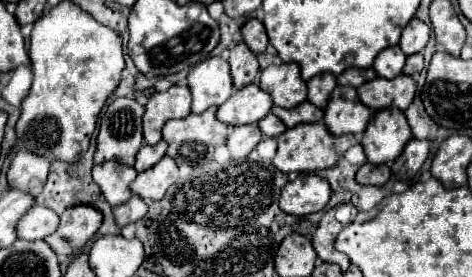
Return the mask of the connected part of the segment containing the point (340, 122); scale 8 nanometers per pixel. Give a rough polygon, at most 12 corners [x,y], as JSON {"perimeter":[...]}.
{"perimeter":[[336,87],[324,109],[334,135],[364,133],[372,109],[354,87]]}

